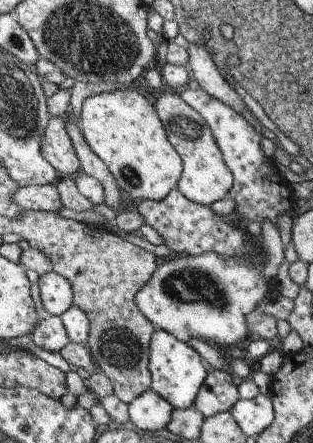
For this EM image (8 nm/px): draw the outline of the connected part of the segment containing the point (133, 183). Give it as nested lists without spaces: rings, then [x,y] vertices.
[[[116,90],[92,95],[83,102],[77,124],[89,147],[107,164],[121,191],[134,204],[143,199],[161,201],[177,187],[184,163],[168,140],[167,132],[151,97],[144,97],[136,90]]]

